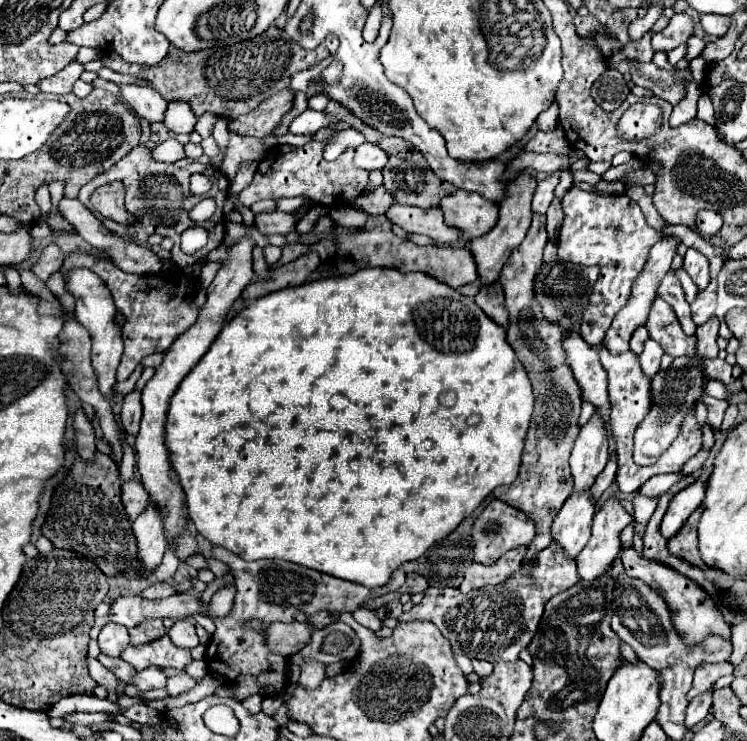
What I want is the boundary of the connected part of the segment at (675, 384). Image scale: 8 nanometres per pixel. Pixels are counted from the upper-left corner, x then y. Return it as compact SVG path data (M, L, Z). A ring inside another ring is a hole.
M711 317L707 323L697 327L697 355L687 357L685 361L673 361L667 371L659 371L651 379L651 409L647 417L641 421L641 425L635 431L635 451L633 451L633 461L637 465L651 465L655 463L667 447L673 443L673 439L681 431L681 421L689 411L695 411L697 401L705 393L705 383L707 375L703 371L703 363L709 359L715 359L719 349L717 349L717 331L719 331L719 319Z

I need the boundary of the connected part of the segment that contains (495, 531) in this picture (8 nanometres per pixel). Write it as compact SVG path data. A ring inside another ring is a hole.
M493 499L485 507L485 511L475 519L473 539L475 539L475 557L473 559L479 563L493 563L505 551L521 547L521 545L529 545L535 539L535 525L529 521L527 515L523 515L523 511L515 511L511 505Z

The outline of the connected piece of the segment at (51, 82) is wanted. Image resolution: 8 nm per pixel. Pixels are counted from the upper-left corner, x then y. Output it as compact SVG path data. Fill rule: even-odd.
M79 61L69 63L65 69L61 69L55 77L47 77L43 79L37 87L45 93L55 93L55 95L65 95L73 89L73 83L79 79L79 75L83 73L83 65Z

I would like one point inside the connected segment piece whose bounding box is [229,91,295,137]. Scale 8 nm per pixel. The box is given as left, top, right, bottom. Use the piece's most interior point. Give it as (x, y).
(267, 117)

